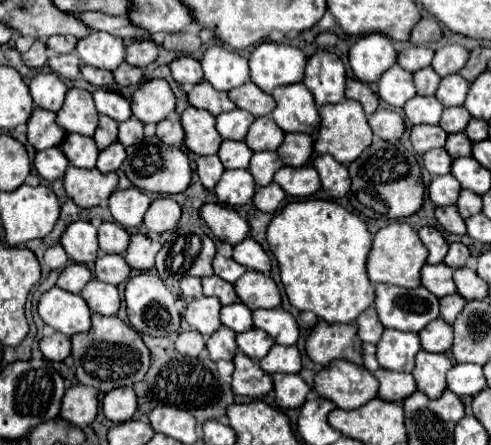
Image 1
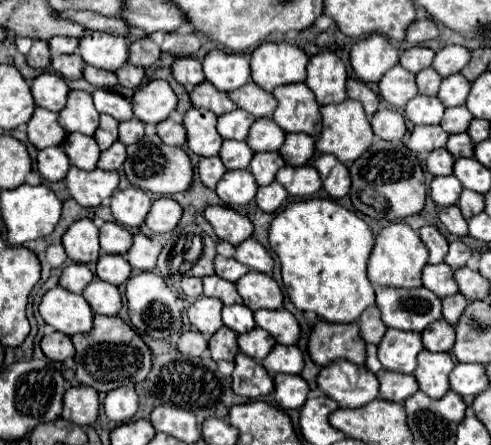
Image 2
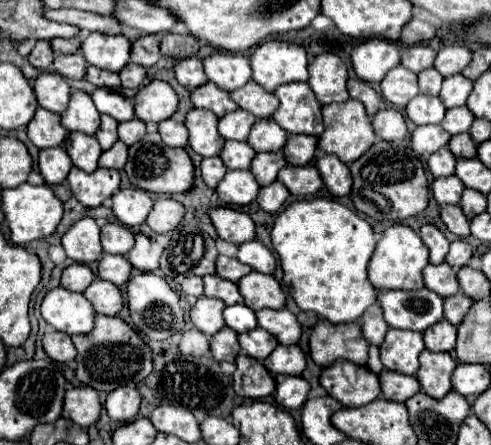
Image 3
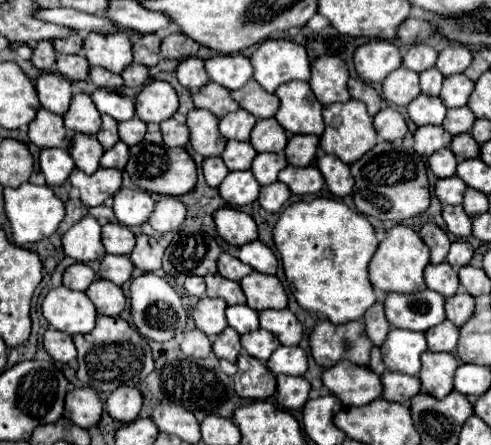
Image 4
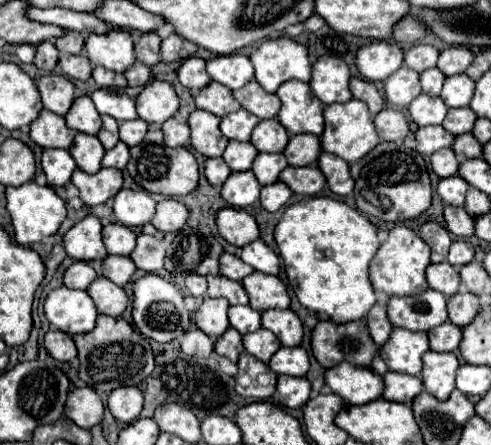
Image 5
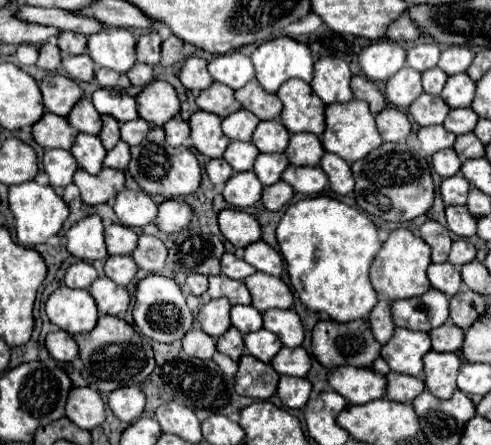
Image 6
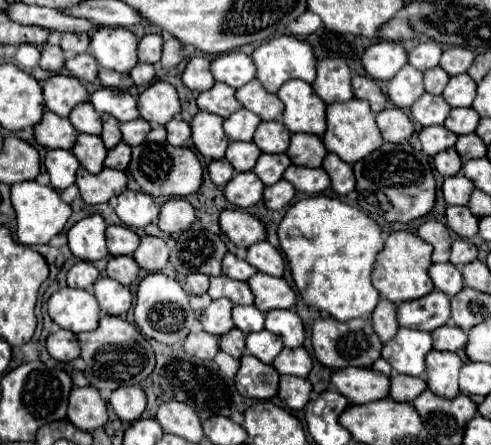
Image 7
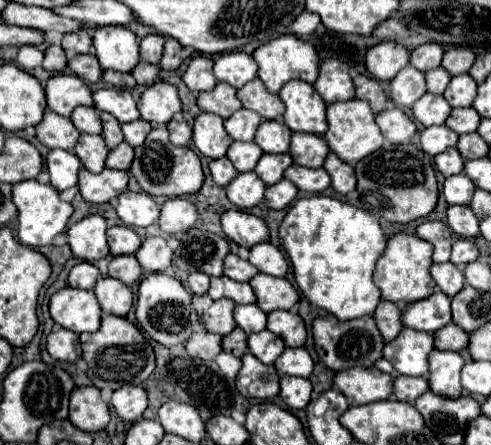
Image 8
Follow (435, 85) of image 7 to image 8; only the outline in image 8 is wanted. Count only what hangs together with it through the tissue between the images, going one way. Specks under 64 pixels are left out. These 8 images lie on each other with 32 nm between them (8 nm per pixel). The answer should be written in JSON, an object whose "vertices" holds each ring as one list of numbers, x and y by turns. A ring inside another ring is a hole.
{"vertices":[[434,68,426,72,426,88,430,94,442,94,450,82,450,74,444,72,444,68]]}

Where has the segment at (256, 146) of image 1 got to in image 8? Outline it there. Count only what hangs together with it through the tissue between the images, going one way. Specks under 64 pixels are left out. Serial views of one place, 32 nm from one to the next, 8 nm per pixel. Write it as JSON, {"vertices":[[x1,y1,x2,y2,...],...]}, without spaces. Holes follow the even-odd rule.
{"vertices":[[264,120,258,126,254,142,264,153,282,154,288,152,290,138,292,138,292,130,286,124,282,124,280,120]]}

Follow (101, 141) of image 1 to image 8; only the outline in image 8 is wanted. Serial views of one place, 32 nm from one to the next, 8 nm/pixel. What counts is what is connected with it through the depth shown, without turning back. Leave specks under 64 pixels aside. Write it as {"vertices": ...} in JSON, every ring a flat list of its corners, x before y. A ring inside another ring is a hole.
{"vertices":[[100,114,100,118,102,118,102,124,104,124,104,132,102,132,102,138,104,138,104,142,106,142,106,148,108,150,112,150,112,148,116,148,120,142,122,142,122,130,120,130,120,122,112,116,112,114]]}

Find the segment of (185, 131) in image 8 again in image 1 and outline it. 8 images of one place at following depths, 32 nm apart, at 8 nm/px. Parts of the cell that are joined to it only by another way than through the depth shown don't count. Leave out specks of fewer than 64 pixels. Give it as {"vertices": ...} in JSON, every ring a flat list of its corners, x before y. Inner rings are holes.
{"vertices":[[162,120,156,124,156,136,168,144,168,146,182,146,182,140,184,140,184,128,178,120]]}

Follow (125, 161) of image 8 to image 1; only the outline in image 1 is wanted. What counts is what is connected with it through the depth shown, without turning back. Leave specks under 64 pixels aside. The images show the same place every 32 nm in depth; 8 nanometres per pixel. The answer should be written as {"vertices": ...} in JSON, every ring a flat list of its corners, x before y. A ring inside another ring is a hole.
{"vertices":[[112,142,108,148,100,150,96,168,98,168,100,172,104,172,104,174,108,174,108,172,116,172,116,170,120,168,120,164,124,162,124,158,126,158,124,146,122,146,120,142]]}

